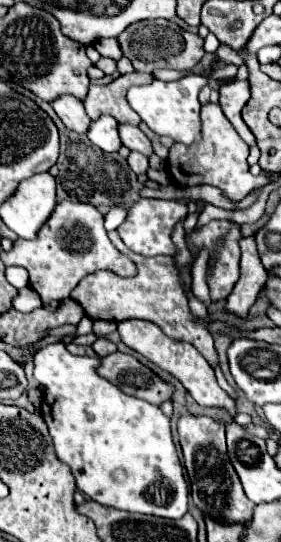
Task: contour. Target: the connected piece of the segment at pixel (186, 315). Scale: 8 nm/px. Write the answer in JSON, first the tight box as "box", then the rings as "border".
{"box":[70,231,220,367],"border":[[[110,231],[108,237],[120,253],[124,253],[136,263],[136,275],[120,277],[114,271],[96,271],[94,275],[86,276],[78,283],[76,289],[70,293],[70,297],[84,307],[90,319],[104,319],[104,321],[116,321],[116,323],[126,319],[144,319],[144,321],[156,323],[168,337],[194,345],[202,353],[202,357],[212,367],[216,367],[220,361],[218,361],[218,351],[214,347],[214,339],[206,327],[194,323],[194,315],[188,311],[188,299],[180,285],[178,269],[172,257],[164,257],[164,255],[142,257],[132,253],[122,243],[118,231]]]}

